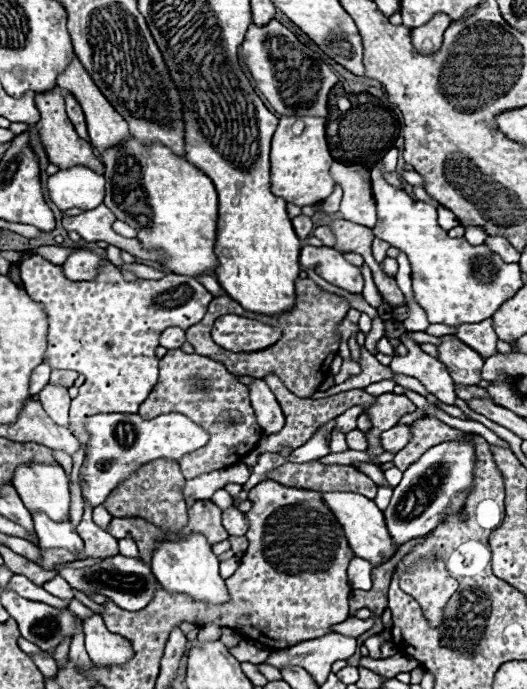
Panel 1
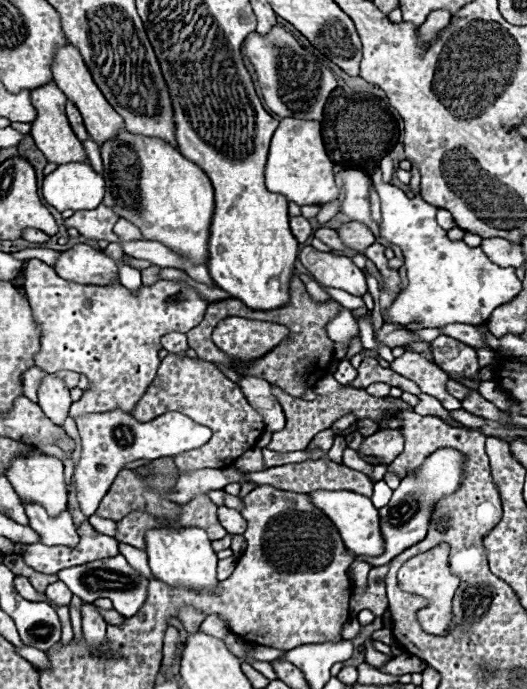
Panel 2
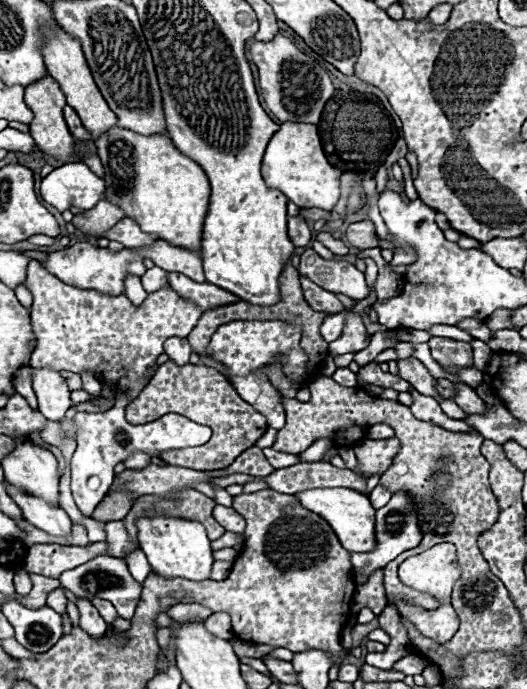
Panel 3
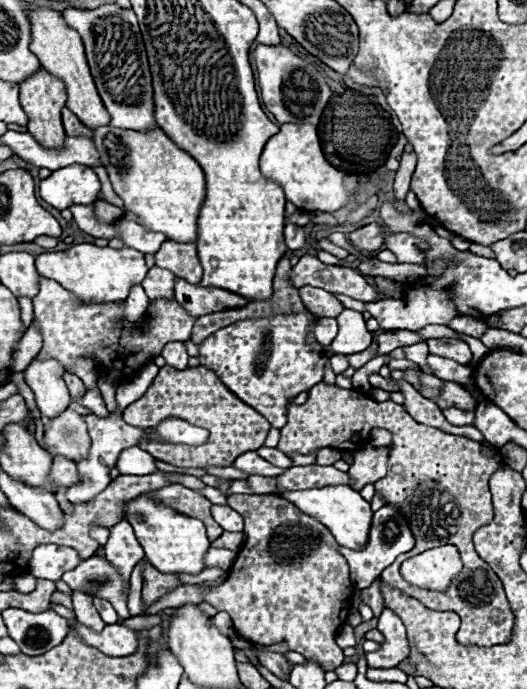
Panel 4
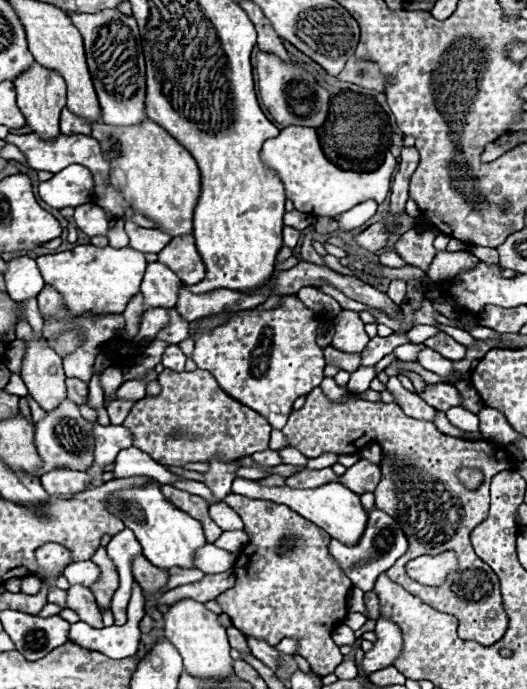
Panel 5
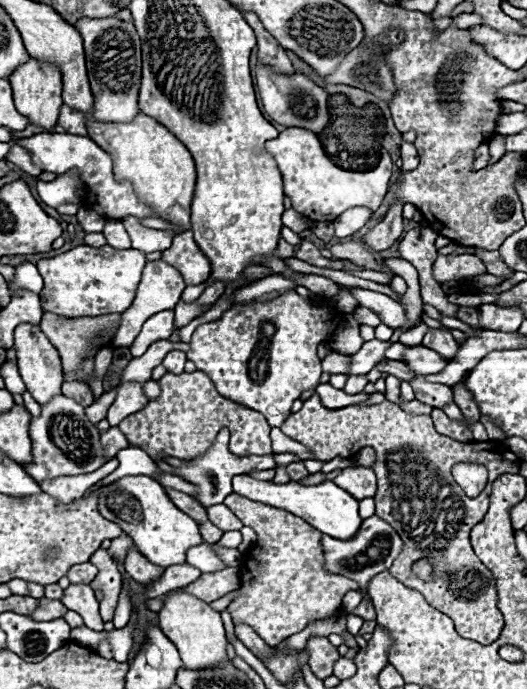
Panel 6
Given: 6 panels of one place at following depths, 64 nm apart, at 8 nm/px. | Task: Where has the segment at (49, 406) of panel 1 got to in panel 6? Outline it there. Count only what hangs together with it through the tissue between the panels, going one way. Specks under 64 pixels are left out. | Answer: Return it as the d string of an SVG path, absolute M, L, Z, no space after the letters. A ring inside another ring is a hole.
M22 322L16 326L14 330L14 348L16 348L16 358L18 358L18 368L20 368L20 376L26 384L26 390L34 396L34 400L38 404L46 404L52 396L60 394L62 388L62 364L60 364L60 356L58 350L50 344L50 340L42 334L40 326L36 324L28 324Z

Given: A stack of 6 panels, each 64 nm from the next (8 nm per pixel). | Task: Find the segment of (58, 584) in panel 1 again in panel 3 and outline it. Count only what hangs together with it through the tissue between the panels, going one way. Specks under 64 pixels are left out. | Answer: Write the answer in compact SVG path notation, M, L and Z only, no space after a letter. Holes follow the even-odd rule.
M56 588L54 592L48 594L48 606L52 610L56 610L58 614L64 614L66 612L66 596L64 596L62 588Z

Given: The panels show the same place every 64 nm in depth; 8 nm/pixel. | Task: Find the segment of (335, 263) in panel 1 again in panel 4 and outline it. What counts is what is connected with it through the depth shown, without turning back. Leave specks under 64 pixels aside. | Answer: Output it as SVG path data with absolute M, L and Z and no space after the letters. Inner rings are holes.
M302 256L300 262L290 272L290 284L302 288L306 284L324 288L328 292L338 292L360 302L382 300L376 288L372 288L356 270L344 266L322 264L314 256Z

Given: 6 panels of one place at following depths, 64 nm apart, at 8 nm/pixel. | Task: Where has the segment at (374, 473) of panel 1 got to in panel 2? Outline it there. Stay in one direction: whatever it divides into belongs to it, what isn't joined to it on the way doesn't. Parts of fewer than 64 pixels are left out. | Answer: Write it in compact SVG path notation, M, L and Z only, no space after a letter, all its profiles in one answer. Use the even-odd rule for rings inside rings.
M346 448L344 450L344 462L342 464L346 464L346 466L350 466L350 468L356 468L356 470L360 470L360 472L364 472L366 476L370 476L372 474L372 466L370 464L366 464L360 456L358 456L358 452L356 450L352 450L352 448Z

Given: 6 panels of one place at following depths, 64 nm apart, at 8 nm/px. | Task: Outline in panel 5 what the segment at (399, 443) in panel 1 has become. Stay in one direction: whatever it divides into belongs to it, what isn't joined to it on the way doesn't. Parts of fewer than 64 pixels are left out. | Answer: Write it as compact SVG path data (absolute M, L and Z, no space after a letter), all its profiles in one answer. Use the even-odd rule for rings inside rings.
M358 460L350 466L338 480L348 490L356 492L358 496L366 492L374 492L376 484L380 482L380 464L368 464L368 460Z

